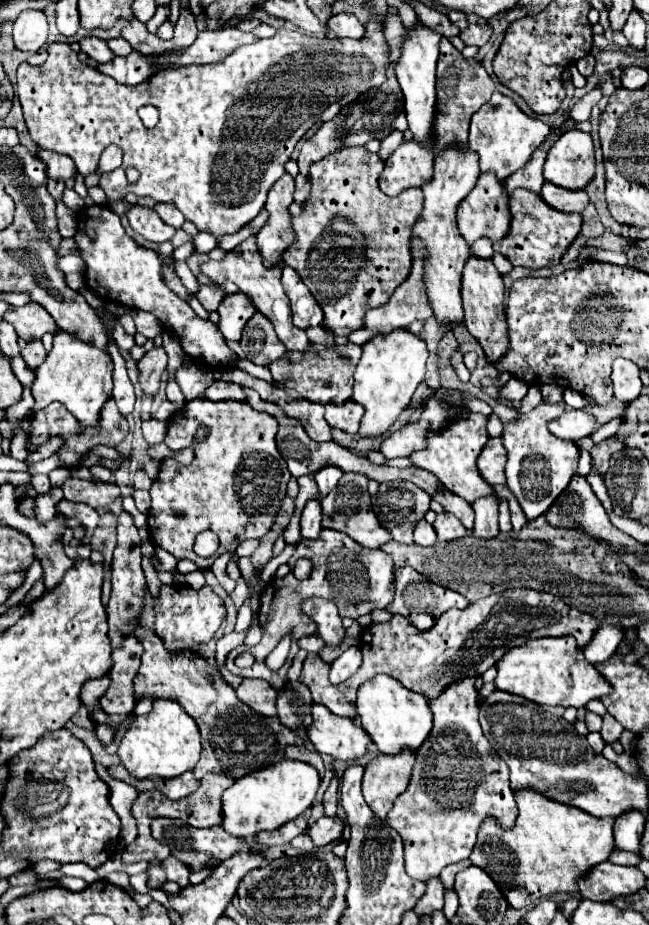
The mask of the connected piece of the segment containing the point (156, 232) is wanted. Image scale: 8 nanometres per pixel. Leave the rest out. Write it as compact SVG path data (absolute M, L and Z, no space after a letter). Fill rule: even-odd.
M132 205L128 211L128 221L132 225L134 231L138 231L144 239L154 241L154 243L164 243L170 241L176 233L174 227L166 225L158 213L154 209L148 207L140 207L140 205Z

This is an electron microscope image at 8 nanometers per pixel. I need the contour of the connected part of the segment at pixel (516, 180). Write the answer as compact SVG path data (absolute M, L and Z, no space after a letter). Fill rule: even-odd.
M562 125L552 127L548 139L532 153L530 161L528 161L522 169L518 169L518 173L512 173L506 181L502 181L504 189L506 189L508 193L512 193L516 187L524 187L524 189L530 189L530 191L534 191L534 193L540 193L540 189L542 189L542 185L544 185L542 169L544 169L544 161L546 161L548 149L550 149L552 143L554 143L560 135L564 135L566 131L568 131L568 129L562 127Z

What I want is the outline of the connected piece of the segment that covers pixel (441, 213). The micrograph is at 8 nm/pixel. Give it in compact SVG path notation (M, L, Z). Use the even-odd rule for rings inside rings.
M444 149L434 161L434 179L430 185L424 185L424 209L412 227L412 237L422 239L426 247L424 255L424 283L428 303L434 309L434 317L440 325L458 327L464 323L464 309L462 309L462 269L470 259L470 245L458 237L456 227L456 209L460 201L474 189L478 181L478 157L474 153L458 153L458 149Z

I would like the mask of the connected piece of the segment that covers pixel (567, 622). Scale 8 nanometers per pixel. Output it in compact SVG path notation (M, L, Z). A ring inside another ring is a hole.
M508 589L470 603L462 611L450 609L450 613L444 613L426 633L414 629L406 617L394 615L392 621L370 627L370 651L368 647L362 647L364 663L348 681L332 685L328 679L330 665L314 653L306 657L300 681L312 691L314 703L326 705L334 715L354 719L358 687L378 673L388 673L406 689L416 691L426 699L436 699L448 685L466 677L480 677L486 669L494 667L508 649L520 647L522 641L572 635L578 641L578 647L584 647L598 625L600 623L596 617L554 599L550 593L540 593L534 589Z

